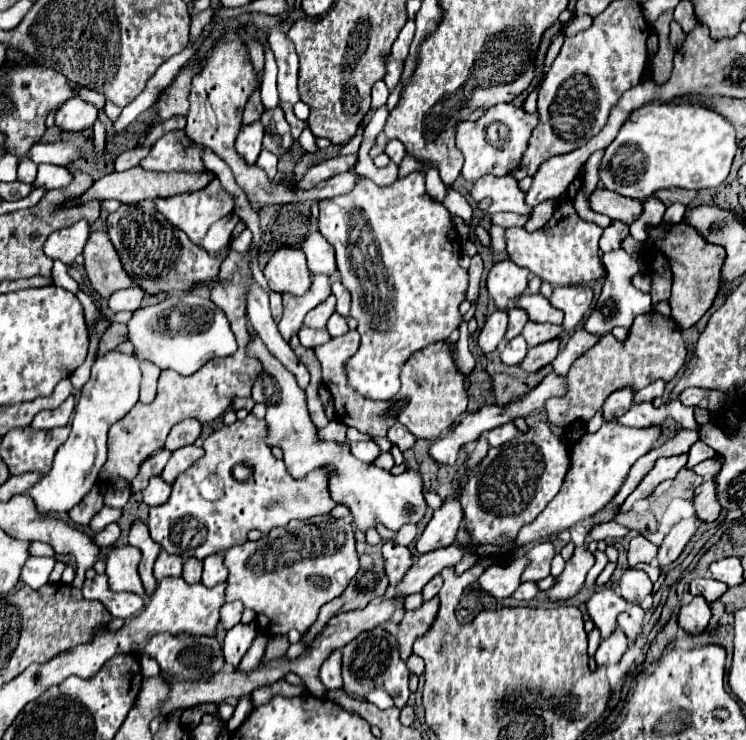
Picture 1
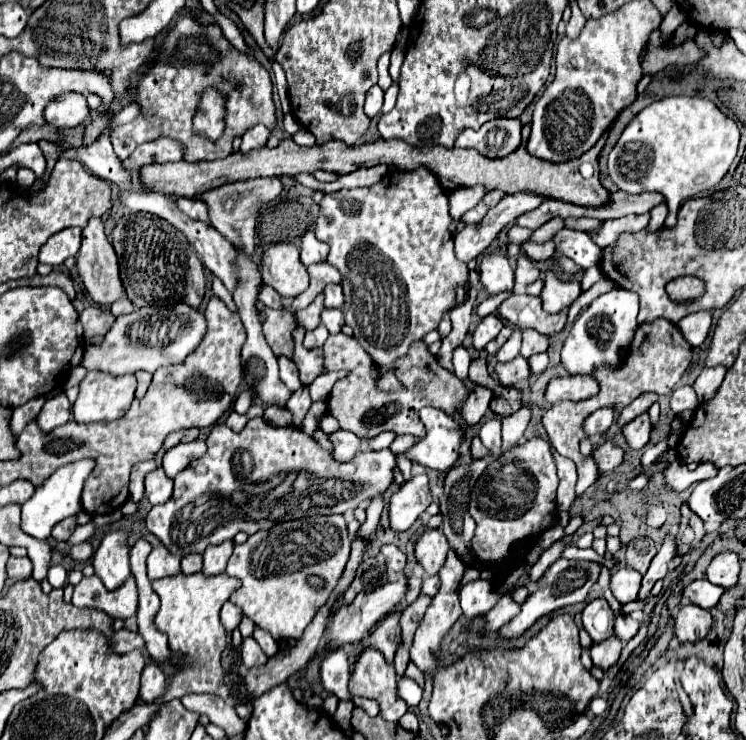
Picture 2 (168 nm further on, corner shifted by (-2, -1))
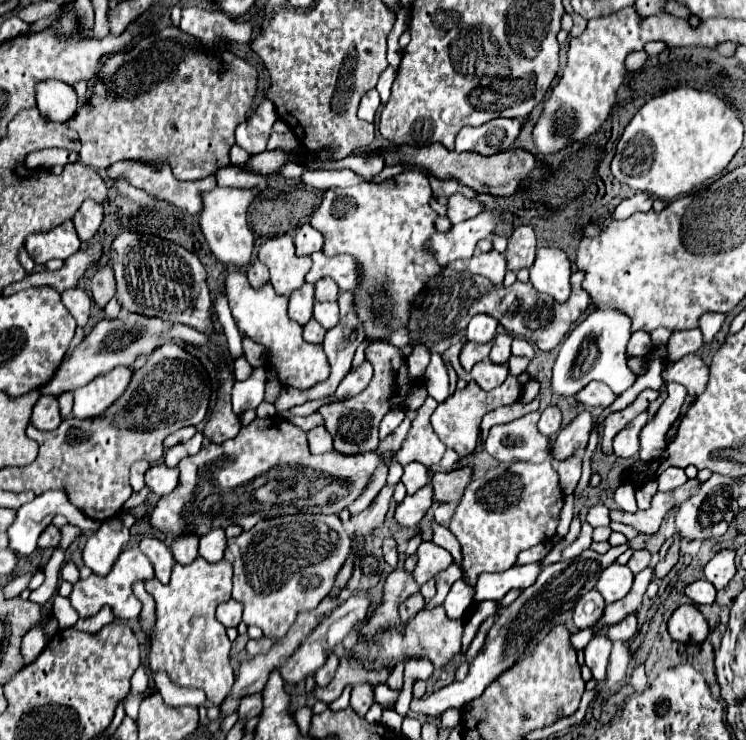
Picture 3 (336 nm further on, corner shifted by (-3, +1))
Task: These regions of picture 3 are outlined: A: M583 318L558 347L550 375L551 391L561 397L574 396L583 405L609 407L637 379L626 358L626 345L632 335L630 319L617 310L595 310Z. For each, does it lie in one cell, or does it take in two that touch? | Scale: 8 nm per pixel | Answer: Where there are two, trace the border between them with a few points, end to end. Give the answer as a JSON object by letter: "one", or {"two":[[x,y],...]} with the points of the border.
{"A":{"two":[[573,395],[593,380],[604,382],[617,395]]}}

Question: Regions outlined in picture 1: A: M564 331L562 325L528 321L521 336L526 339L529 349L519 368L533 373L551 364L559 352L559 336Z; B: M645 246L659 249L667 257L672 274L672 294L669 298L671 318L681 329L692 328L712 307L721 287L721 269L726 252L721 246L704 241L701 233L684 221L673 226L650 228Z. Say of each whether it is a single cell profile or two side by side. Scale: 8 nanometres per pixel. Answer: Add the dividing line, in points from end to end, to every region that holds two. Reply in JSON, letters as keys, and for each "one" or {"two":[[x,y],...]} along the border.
{"A":{"two":[[558,338],[555,337],[529,348]]},"B":"one"}

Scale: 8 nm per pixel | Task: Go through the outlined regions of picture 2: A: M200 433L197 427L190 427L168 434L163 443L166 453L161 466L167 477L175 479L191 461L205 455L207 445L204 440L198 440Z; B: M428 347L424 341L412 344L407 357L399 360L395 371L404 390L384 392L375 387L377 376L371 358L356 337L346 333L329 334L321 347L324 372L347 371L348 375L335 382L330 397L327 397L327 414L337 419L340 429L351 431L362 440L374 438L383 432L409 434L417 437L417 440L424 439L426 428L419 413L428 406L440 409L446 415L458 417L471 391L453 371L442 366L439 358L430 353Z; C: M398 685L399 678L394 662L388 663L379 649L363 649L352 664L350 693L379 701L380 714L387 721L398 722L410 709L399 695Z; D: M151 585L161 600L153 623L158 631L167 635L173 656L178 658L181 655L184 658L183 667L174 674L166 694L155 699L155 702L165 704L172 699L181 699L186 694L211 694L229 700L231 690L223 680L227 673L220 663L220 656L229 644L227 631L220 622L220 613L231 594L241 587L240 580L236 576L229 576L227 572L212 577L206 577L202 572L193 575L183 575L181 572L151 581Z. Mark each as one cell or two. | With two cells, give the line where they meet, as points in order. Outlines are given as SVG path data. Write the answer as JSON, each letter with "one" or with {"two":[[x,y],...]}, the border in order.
{"A":{"two":[[197,440],[178,442],[166,451]]},"B":"one","C":"one","D":"one"}

